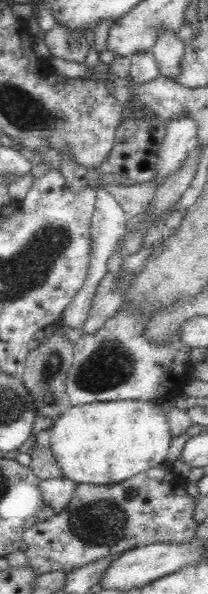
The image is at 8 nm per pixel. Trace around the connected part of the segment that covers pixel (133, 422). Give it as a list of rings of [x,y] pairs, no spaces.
[[[101,401],[71,406],[50,427],[50,448],[64,476],[40,480],[45,503],[56,512],[65,509],[77,483],[119,483],[165,462],[173,436],[157,402]]]

